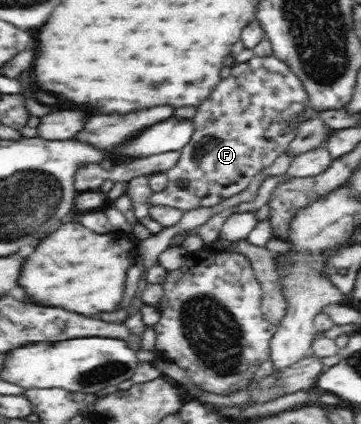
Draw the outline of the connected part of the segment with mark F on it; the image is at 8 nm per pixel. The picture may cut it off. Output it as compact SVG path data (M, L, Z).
M255 56L248 62L234 64L231 68L231 73L228 78L222 80L214 92L210 94L206 100L203 100L199 105L197 105L197 111L193 121L195 126L195 131L191 136L190 142L181 148L181 156L178 160L178 163L174 165L174 168L167 170L165 172L166 177L168 177L168 182L166 183L166 188L160 192L153 192L152 196L148 199L147 203L150 204L159 204L159 206L170 206L172 208L180 208L183 212L190 211L194 208L200 207L211 207L214 206L234 194L242 192L245 188L248 188L252 178L256 176L264 168L268 168L274 164L274 161L280 154L287 151L289 148L290 142L294 140L296 132L298 132L298 126L303 122L306 122L310 119L316 119L318 111L314 110L314 107L310 104L310 99L306 93L305 86L302 85L301 80L292 72L289 65L284 61L279 60L278 57L268 56L268 57L258 57Z

